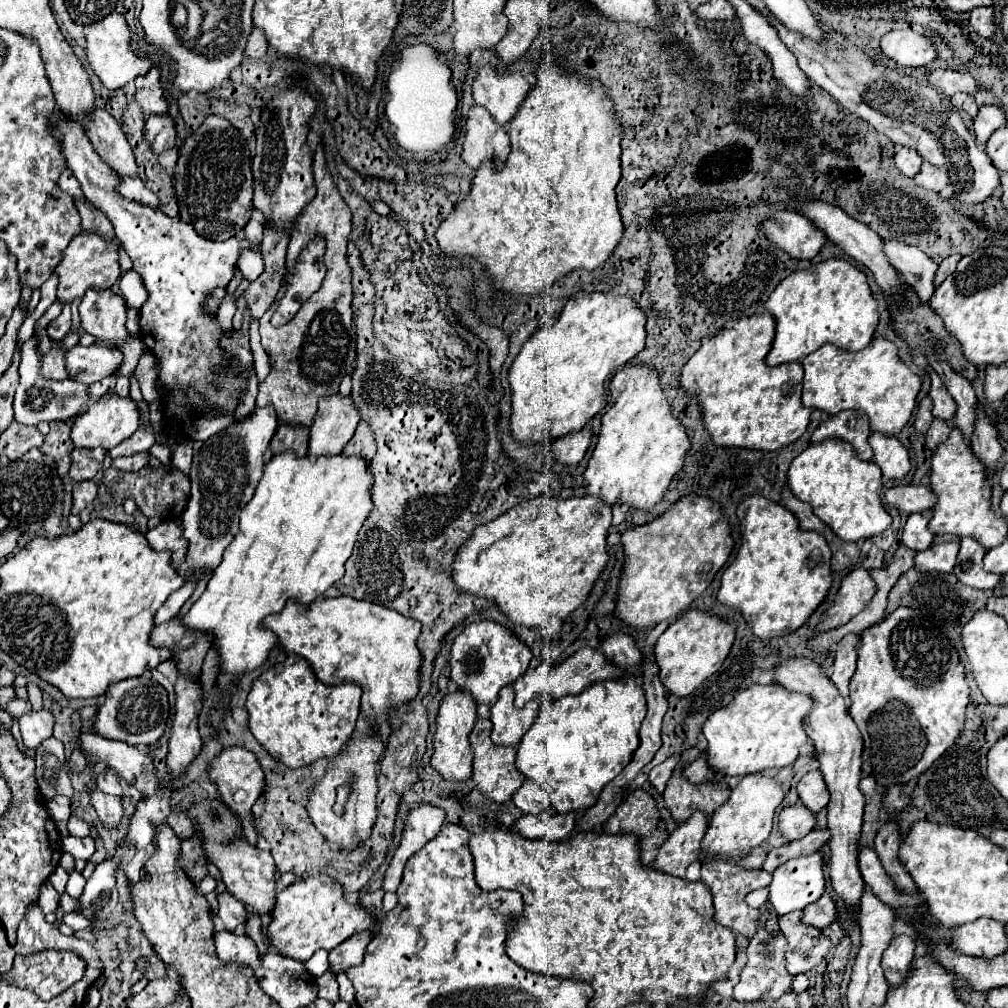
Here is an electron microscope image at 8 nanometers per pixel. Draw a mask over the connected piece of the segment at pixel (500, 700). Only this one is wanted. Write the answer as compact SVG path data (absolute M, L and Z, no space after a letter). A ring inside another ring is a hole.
M505 685L491 707L491 721L493 721L491 739L497 745L517 747L521 737L529 731L531 723L535 721L539 701L531 699L529 705L525 705L523 709L517 709L513 705L513 697L515 697L513 685Z

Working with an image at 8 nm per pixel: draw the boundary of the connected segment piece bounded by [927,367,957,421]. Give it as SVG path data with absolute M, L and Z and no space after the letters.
M927 367L927 373L931 375L931 391L929 391L929 395L933 397L933 417L943 419L943 421L951 421L955 417L957 405L955 405L953 397L947 393L947 389L941 383L939 375L931 367Z

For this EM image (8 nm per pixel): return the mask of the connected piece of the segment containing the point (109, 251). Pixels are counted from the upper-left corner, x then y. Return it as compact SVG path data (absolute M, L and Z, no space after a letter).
M81 231L65 249L65 257L61 265L57 265L59 273L59 287L57 287L57 299L61 303L69 303L75 297L83 297L89 287L97 289L111 289L115 281L121 277L121 267L119 267L119 249L121 243L109 237L101 237L99 233L93 231Z

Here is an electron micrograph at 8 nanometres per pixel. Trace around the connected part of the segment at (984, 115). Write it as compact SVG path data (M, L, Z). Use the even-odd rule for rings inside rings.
M983 105L973 121L973 133L979 143L985 143L1003 125L1005 125L1005 111L997 105Z

